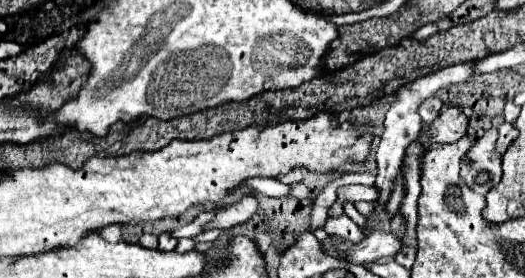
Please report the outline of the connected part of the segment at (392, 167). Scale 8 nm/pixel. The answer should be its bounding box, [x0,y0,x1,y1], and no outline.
[376,61,478,205]

